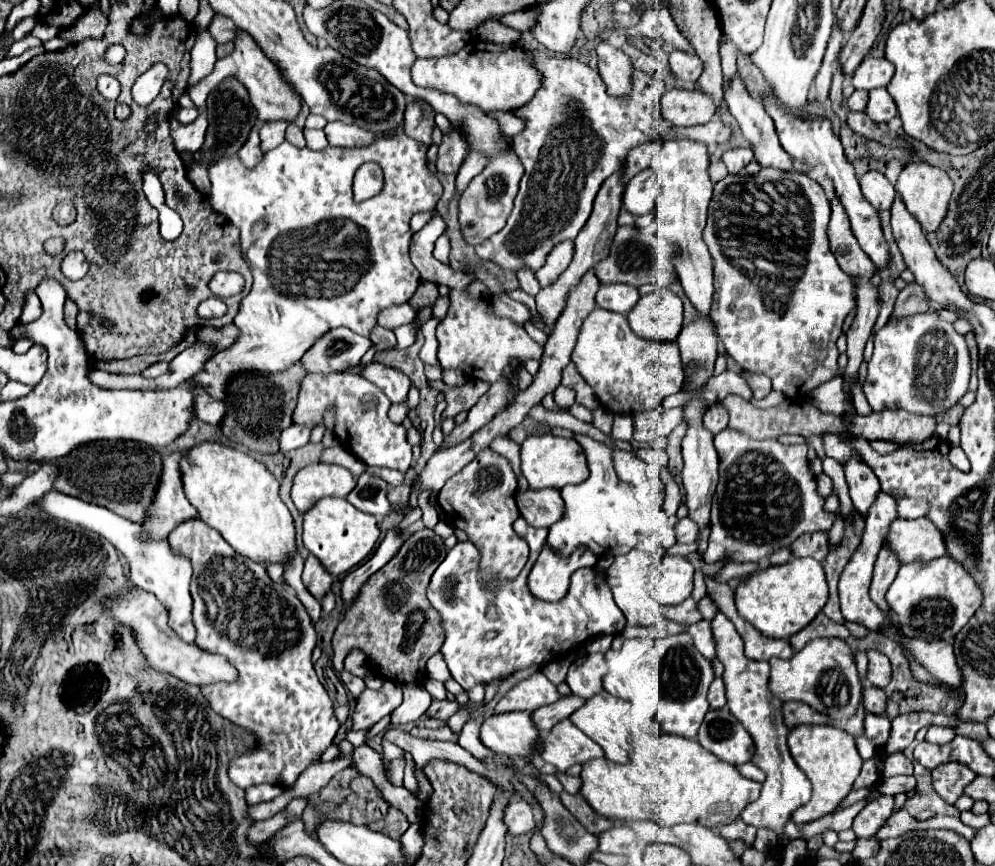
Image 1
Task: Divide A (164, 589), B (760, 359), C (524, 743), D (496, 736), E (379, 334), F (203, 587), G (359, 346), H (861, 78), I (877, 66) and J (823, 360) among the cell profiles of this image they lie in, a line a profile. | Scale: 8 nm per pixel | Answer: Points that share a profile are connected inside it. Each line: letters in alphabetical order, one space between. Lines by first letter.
A
B J
C D
E
F
G
H I

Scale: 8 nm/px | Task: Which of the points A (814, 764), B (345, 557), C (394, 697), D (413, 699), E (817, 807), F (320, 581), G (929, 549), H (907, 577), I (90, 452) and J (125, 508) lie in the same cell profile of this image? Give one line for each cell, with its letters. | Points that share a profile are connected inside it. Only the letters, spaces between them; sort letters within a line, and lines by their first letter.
A E
B
C
D
F
G
H
I J

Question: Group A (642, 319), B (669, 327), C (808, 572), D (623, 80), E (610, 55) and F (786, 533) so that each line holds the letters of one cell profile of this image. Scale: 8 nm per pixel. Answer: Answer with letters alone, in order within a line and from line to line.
A B
C
D E
F

